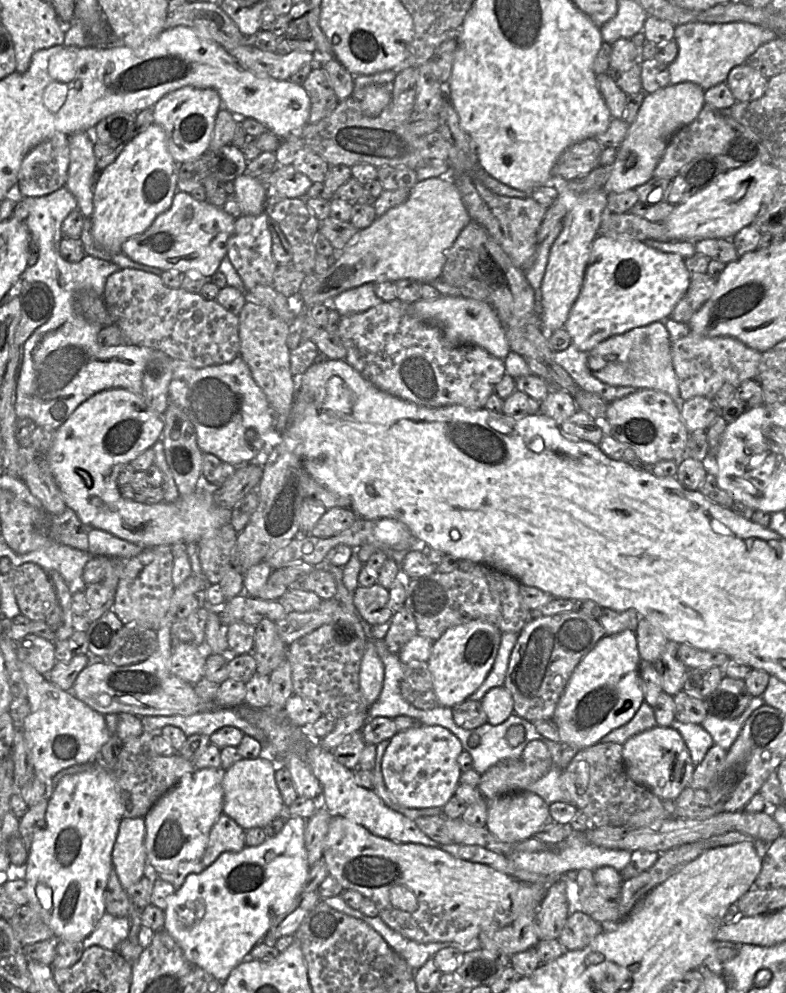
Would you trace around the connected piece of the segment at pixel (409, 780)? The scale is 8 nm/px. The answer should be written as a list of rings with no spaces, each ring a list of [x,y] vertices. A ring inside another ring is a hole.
[[[422,725],[397,732],[390,740],[382,758],[385,785],[392,798],[406,808],[442,808],[454,796],[462,773],[458,757],[463,752],[461,741],[450,730],[439,725]]]

